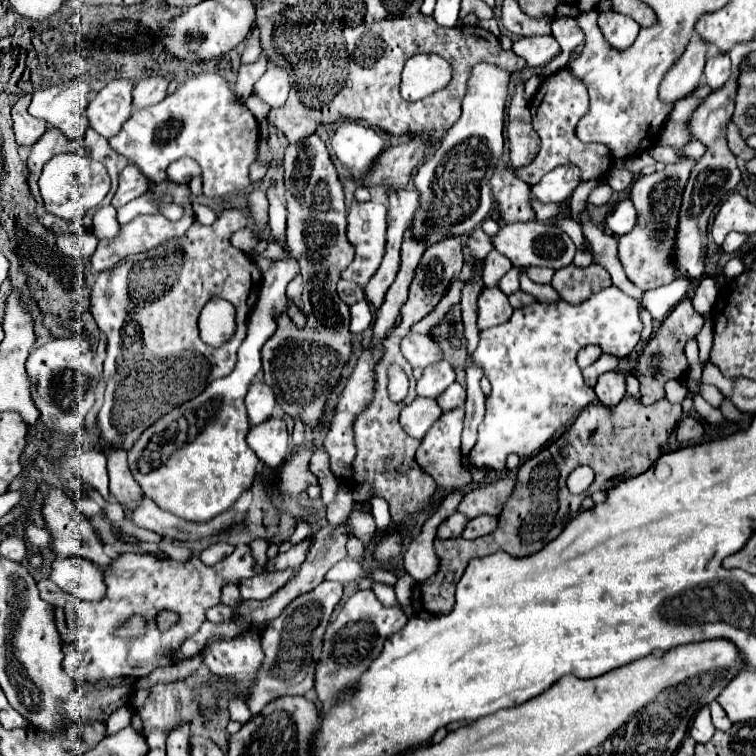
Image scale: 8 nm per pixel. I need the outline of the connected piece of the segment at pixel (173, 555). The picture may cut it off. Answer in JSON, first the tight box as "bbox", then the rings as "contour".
{"bbox":[158,540,192,562],"contour":[[[161,540],[158,543],[158,547],[164,551],[168,557],[176,561],[184,562],[192,556],[192,551],[185,544],[179,543],[178,541],[167,543]]]}

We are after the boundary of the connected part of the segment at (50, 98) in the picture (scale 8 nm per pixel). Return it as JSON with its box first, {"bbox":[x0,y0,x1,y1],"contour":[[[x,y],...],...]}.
{"bbox":[30,79,90,141],"contour":[[[72,79],[34,93],[30,113],[46,119],[48,125],[58,127],[68,139],[76,141],[84,137],[88,129],[86,107],[90,87],[82,79]]]}

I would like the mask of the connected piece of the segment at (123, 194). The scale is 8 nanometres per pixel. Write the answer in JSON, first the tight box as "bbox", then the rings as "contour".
{"bbox":[112,165,148,207],"contour":[[[128,165],[120,173],[120,185],[112,199],[112,205],[122,207],[128,201],[132,201],[134,197],[138,197],[138,193],[146,193],[146,191],[148,191],[148,181],[142,175],[142,171],[138,171],[138,167],[134,167],[134,165]]]}

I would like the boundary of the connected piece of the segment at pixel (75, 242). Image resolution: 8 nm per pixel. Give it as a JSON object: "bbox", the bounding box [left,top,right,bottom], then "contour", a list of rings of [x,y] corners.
{"bbox":[56,231,98,259],"contour":[[[86,231],[86,233],[60,233],[56,237],[56,243],[58,243],[58,249],[64,255],[70,255],[74,259],[88,259],[96,249],[98,239],[92,231]]]}

